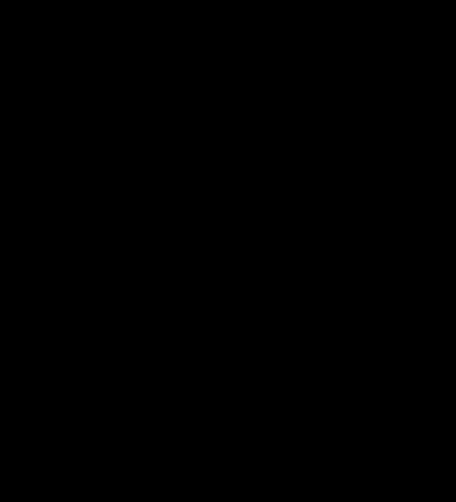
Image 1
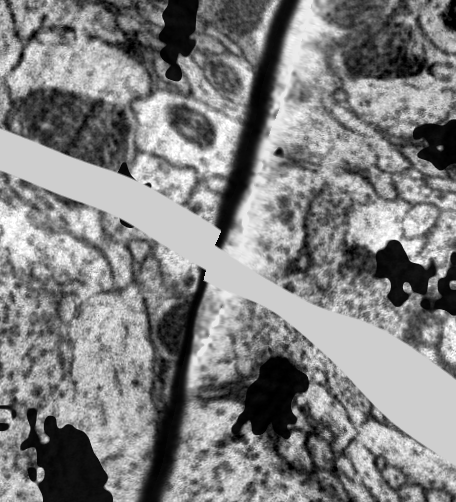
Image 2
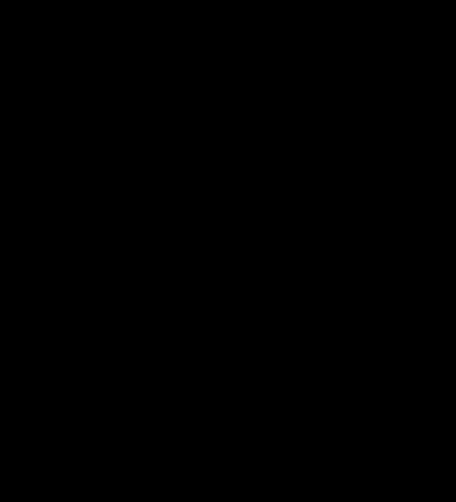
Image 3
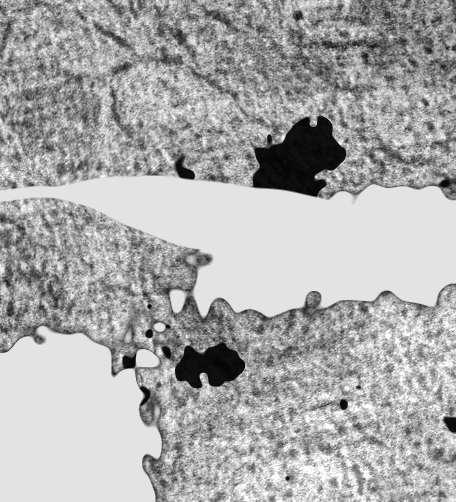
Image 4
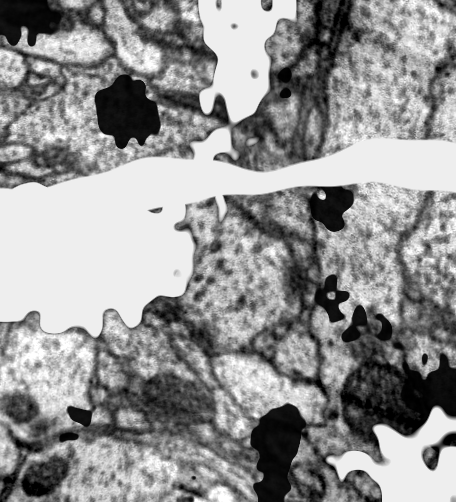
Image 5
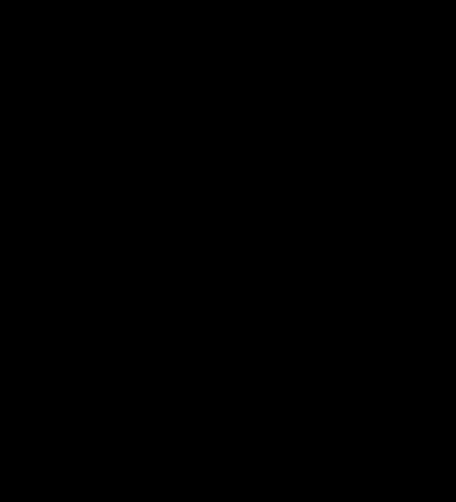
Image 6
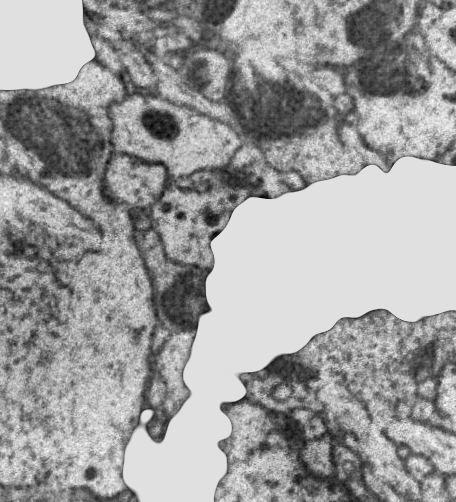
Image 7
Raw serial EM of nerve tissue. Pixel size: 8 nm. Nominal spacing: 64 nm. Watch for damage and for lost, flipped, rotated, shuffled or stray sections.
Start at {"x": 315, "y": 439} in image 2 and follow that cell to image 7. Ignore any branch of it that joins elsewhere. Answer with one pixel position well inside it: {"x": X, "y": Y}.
{"x": 348, "y": 465}

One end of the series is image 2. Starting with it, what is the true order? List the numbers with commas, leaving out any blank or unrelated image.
2, 7, 4, 5

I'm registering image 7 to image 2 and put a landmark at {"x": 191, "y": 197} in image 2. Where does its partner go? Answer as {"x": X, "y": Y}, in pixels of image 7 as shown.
{"x": 159, "y": 197}

